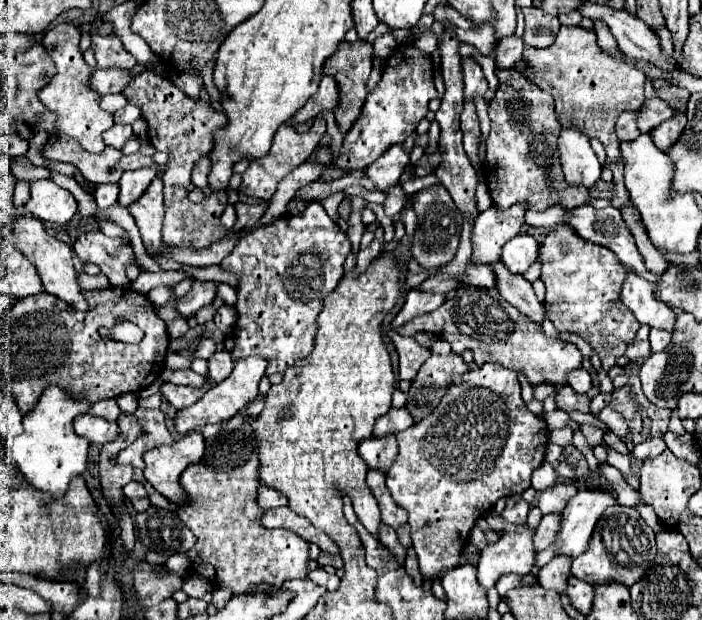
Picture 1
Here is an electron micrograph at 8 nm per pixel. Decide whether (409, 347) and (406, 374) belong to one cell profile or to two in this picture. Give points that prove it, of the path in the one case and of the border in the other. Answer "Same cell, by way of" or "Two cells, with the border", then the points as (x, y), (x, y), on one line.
Same cell, by way of (404, 356)

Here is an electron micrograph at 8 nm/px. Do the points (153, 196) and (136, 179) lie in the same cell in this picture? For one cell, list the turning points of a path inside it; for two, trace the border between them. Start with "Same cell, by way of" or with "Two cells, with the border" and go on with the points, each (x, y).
Two cells, with the border (128, 209), (131, 207), (131, 204), (139, 200), (143, 192), (149, 187), (149, 184), (157, 177)

